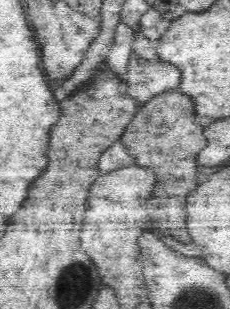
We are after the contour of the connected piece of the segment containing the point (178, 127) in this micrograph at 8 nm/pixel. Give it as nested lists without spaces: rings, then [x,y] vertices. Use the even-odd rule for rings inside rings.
[[[167,88],[155,95],[152,95],[145,103],[139,104],[135,114],[129,120],[125,131],[119,138],[119,143],[127,150],[135,164],[141,167],[163,169],[169,171],[181,171],[179,167],[187,167],[189,161],[195,159],[197,151],[206,144],[195,141],[197,135],[197,123],[193,123],[193,101],[189,95],[178,88]],[[195,127],[195,129],[193,129]],[[195,141],[195,143],[187,143]]]

